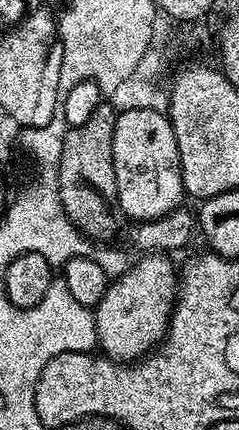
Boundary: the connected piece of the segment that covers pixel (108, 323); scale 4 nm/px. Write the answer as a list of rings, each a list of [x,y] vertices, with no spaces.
[[[144,254],[141,255],[139,259],[133,263],[132,267],[129,268],[127,272],[120,273],[119,276],[115,277],[115,279],[113,279],[111,283],[105,287],[100,299],[97,300],[94,305],[94,315],[96,318],[96,338],[98,341],[99,351],[103,353],[103,355],[107,356],[108,359],[117,362],[136,362],[147,356],[149,352],[153,351],[156,345],[161,343],[161,341],[167,337],[168,326],[172,322],[172,310],[176,307],[176,298],[178,295],[178,268],[175,268],[175,266],[168,261],[171,259],[164,254]]]

